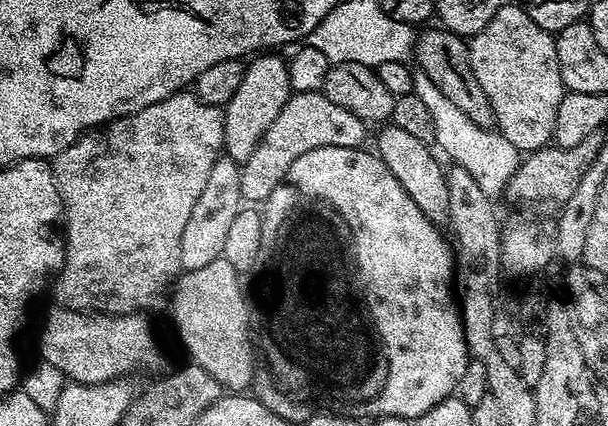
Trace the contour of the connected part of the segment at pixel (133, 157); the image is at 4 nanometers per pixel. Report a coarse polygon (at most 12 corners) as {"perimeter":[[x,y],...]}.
{"perimeter":[[179,92],[52,159],[53,301],[147,312],[224,150]]}

